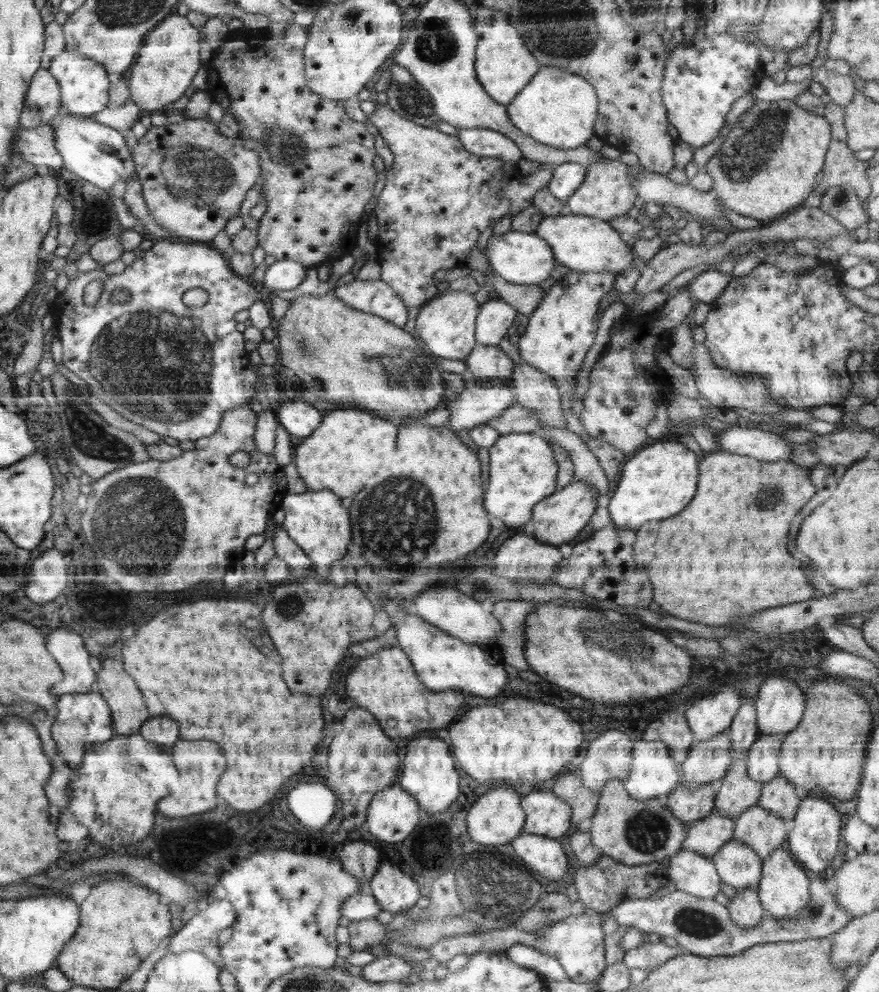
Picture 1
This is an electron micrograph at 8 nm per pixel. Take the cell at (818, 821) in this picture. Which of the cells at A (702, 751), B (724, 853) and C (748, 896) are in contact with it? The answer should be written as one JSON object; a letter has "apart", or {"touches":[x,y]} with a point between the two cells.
{"A":"apart","B":"apart","C":"apart"}

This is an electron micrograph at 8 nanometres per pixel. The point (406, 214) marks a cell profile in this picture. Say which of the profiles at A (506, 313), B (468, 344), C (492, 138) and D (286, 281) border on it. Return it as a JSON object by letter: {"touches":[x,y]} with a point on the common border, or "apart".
{"A":"apart","B":{"touches":[426,301]},"C":{"touches":[483,156]},"D":"apart"}

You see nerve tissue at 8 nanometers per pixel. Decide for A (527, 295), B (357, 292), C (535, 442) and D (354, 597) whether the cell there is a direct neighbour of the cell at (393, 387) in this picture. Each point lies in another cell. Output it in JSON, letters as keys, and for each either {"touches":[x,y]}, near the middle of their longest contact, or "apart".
{"A":"apart","B":{"touches":[364,311]},"C":"apart","D":"apart"}

